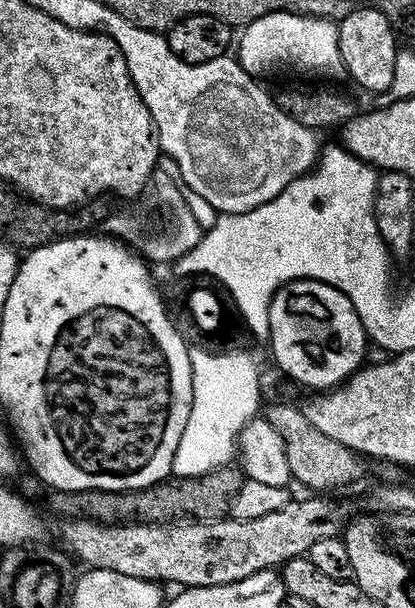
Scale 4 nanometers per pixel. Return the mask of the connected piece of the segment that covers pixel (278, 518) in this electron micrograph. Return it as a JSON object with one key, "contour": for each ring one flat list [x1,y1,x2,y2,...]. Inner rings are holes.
{"contour":[[308,496,301,502,290,500,278,512,257,518,233,518,225,516,217,521,175,521,168,525,162,523,125,522,123,525,104,525,90,519,65,521,64,534,72,545,71,553,81,558,85,567,93,570,113,570,126,576,145,578,148,582,165,584,177,582,188,588,231,587,238,580,250,577,254,572,269,568,283,567,292,558,307,555,310,544,317,540,337,537,346,525,346,513,332,496]]}

